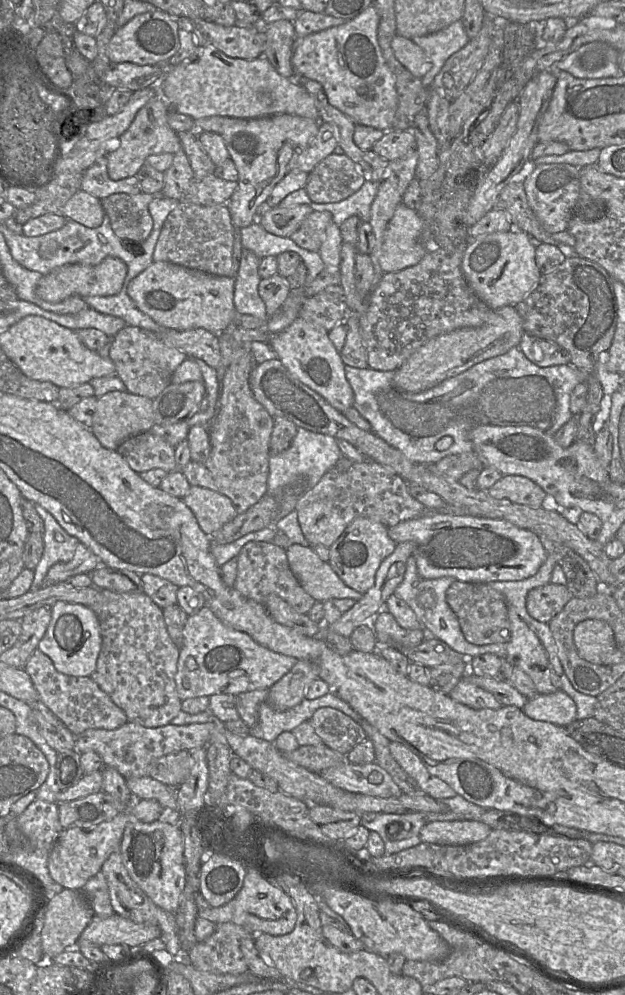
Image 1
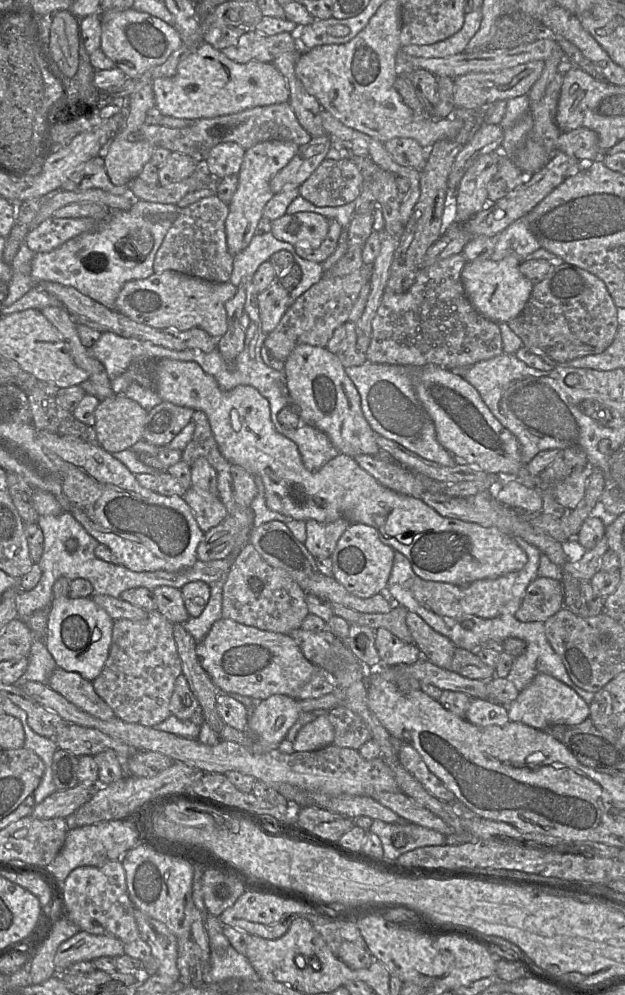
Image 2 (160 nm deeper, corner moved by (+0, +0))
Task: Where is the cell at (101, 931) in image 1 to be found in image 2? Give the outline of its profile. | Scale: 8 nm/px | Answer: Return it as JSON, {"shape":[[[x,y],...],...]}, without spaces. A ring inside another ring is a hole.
{"shape":[[[79,931],[63,942],[54,957],[56,974],[79,961],[92,961],[102,956],[118,957],[124,954],[123,943],[114,936],[95,935]]]}

